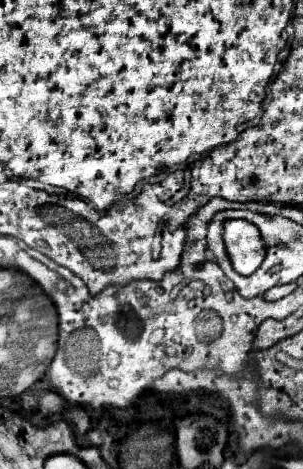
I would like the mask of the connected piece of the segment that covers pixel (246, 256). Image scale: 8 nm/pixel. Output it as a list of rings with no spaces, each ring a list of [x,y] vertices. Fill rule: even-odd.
[[[225,220],[223,222],[223,242],[233,268],[239,274],[249,274],[257,270],[265,256],[265,244],[257,226],[245,220]]]

